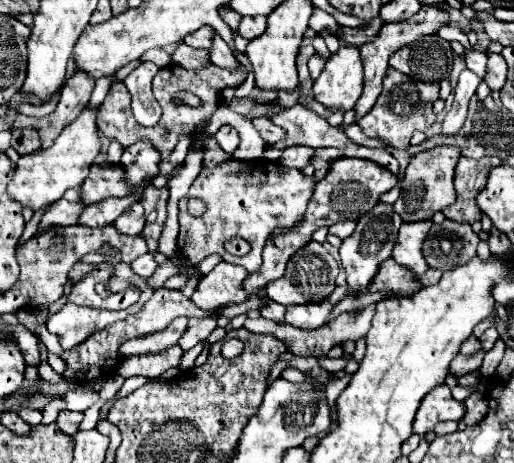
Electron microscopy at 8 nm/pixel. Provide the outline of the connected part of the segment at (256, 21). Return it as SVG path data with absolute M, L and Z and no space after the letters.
M244 16L238 28L238 34L246 40L254 40L262 36L264 30L266 30L266 16Z

